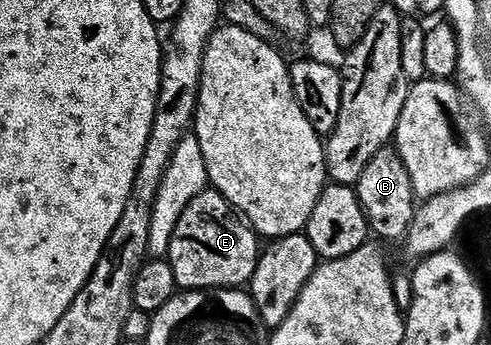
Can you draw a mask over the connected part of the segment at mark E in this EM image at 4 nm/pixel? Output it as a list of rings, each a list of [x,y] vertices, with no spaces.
[[[215,189],[201,192],[182,213],[166,259],[174,271],[174,277],[179,290],[190,292],[192,290],[217,289],[217,288],[243,288],[250,282],[255,274],[259,259],[262,254],[260,238],[244,217],[228,203],[227,199]]]

